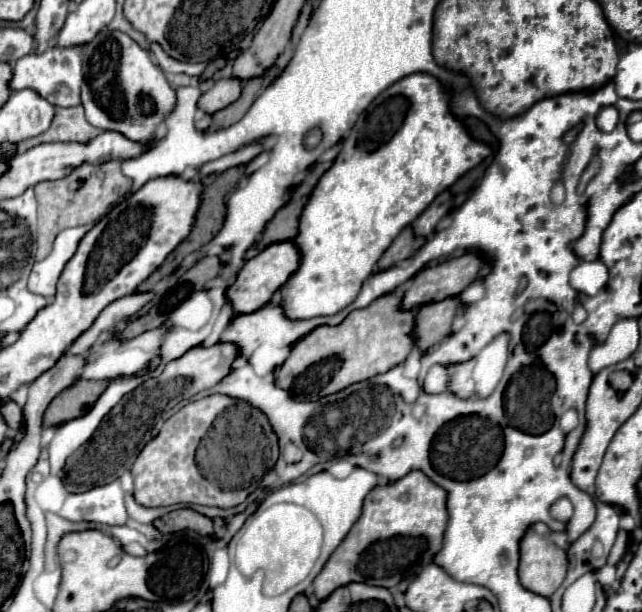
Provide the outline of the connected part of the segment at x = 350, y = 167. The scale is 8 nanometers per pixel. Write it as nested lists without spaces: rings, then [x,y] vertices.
[[[410,74],[392,84],[384,94],[360,114],[342,152],[336,156],[328,172],[318,180],[304,212],[300,216],[300,232],[294,238],[302,262],[290,276],[282,306],[290,318],[314,318],[336,314],[346,308],[360,292],[364,280],[374,272],[378,258],[392,240],[412,224],[430,202],[450,188],[460,176],[478,166],[490,154],[490,146],[474,140],[460,118],[450,112],[448,94],[432,74]]]

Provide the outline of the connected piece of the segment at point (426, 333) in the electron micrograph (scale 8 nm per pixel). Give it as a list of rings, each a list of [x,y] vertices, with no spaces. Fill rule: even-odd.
[[[458,296],[430,302],[418,308],[416,316],[416,344],[418,348],[430,348],[450,334],[452,320],[460,308]]]

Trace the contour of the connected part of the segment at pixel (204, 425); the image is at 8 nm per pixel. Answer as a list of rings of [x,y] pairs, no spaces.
[[[214,394],[212,398],[208,396],[202,400],[190,402],[186,408],[178,410],[174,416],[170,416],[164,422],[158,436],[154,436],[144,446],[144,450],[138,454],[132,466],[134,498],[140,506],[146,506],[146,508],[174,506],[174,504],[202,504],[202,506],[216,506],[216,508],[228,510],[242,504],[260,486],[260,480],[264,478],[266,472],[274,468],[276,460],[278,460],[278,436],[272,430],[272,424],[268,422],[268,418],[246,400],[234,400],[230,396]]]

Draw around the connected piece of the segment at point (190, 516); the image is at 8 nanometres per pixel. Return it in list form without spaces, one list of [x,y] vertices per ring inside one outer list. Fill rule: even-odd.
[[[180,508],[180,510],[166,514],[164,518],[156,520],[156,528],[164,534],[172,534],[172,532],[180,532],[180,530],[194,530],[200,536],[212,536],[214,534],[212,520],[190,510],[190,508]]]

